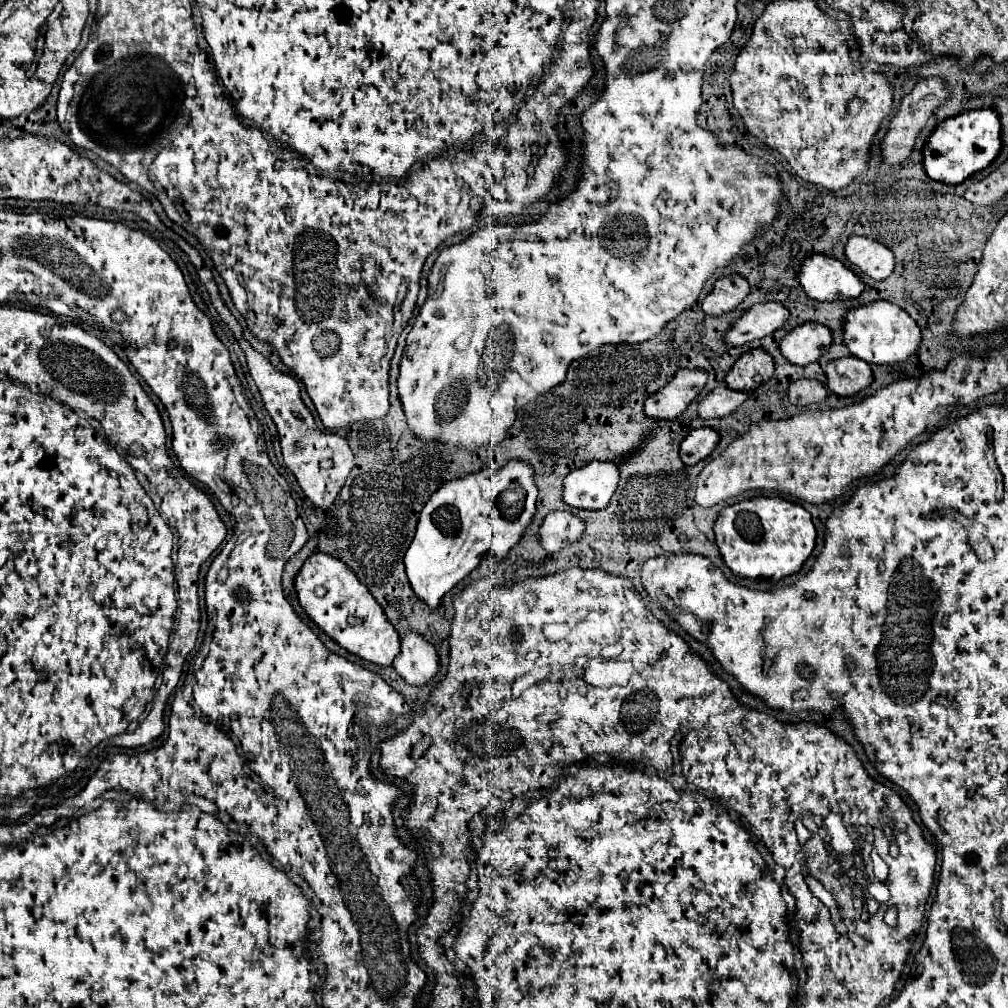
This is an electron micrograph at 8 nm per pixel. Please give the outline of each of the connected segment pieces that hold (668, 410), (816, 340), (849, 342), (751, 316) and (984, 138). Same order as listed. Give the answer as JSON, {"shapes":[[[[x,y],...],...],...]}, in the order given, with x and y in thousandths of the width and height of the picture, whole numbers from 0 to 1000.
{"shapes":[[[[692,365],[673,367],[657,387],[653,387],[641,397],[639,401],[641,413],[653,417],[673,415],[685,403],[685,399],[696,389],[700,379],[702,379],[702,371],[698,367]]],[[[804,319],[788,325],[782,333],[778,333],[774,347],[790,363],[800,363],[804,359],[810,359],[823,345],[823,339],[823,327],[819,327],[815,321]]],[[[865,300],[841,310],[837,319],[837,339],[849,355],[861,361],[885,361],[905,355],[905,351],[911,349],[915,331],[913,323],[895,306],[883,300]]],[[[760,300],[746,304],[720,331],[722,343],[734,343],[758,335],[776,325],[784,315],[784,308],[776,300]]],[[[960,109],[933,121],[917,145],[917,167],[925,179],[937,183],[954,183],[966,171],[976,169],[994,147],[992,115],[988,109]]]]}

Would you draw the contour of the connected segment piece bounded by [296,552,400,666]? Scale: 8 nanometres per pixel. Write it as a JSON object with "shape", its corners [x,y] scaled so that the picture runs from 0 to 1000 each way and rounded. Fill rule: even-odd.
{"shape":[[[319,548],[310,550],[294,571],[294,585],[304,609],[339,643],[363,657],[389,661],[397,645],[397,631],[381,611],[381,605],[363,585],[363,581],[355,577],[351,567],[341,558]],[[317,583],[321,583],[321,589],[313,589]]]}

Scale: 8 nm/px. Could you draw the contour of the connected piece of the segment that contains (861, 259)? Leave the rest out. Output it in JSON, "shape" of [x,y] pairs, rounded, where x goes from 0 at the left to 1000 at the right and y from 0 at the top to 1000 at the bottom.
{"shape":[[[843,234],[839,240],[839,256],[867,278],[877,278],[887,268],[887,252],[881,244],[857,236]]]}

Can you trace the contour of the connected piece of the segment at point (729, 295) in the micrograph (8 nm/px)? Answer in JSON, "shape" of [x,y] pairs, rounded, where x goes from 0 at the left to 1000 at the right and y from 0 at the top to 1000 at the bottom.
{"shape":[[[720,274],[708,282],[706,292],[696,300],[696,308],[704,313],[726,310],[744,292],[744,282],[736,274]]]}

